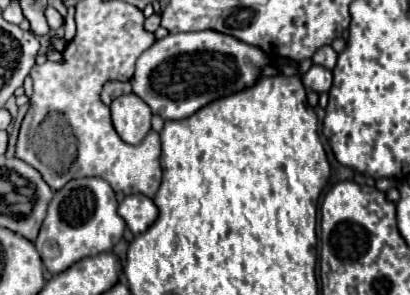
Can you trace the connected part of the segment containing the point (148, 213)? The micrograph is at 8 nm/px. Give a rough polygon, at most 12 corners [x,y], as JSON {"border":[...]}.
{"border":[[127,195],[119,215],[131,233],[143,233],[157,217],[153,199]]}

